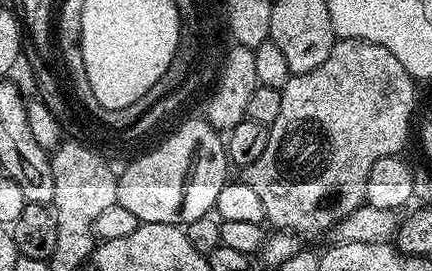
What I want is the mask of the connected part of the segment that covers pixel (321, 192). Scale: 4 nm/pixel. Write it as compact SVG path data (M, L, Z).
M340 39L333 46L329 58L325 58L325 62L317 66L317 70L292 74L281 90L281 114L277 114L277 122L268 127L269 142L265 142L265 151L261 153L261 158L257 158L257 162L241 172L241 179L257 193L265 206L266 223L272 229L306 238L323 232L326 228L334 229L345 217L353 214L353 210L362 206L366 199L369 170L373 170L373 162L377 162L377 158L398 156L404 151L402 148L406 146L407 135L411 132L411 119L415 116L415 87L416 81L407 73L405 66L401 66L401 62L397 62L397 58L393 58L393 54L385 50L385 46L377 46L368 40Z

